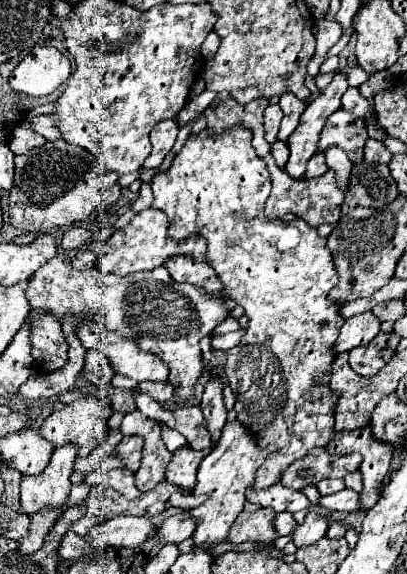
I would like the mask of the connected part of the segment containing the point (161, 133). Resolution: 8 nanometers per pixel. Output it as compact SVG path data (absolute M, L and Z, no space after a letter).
M163 121L163 123L159 123L159 127L155 127L155 131L151 131L153 151L151 151L149 159L143 163L145 169L159 169L165 155L171 151L171 147L175 143L177 131L179 131L177 121Z

